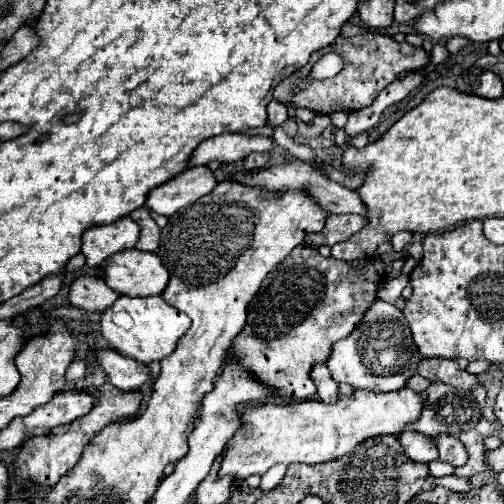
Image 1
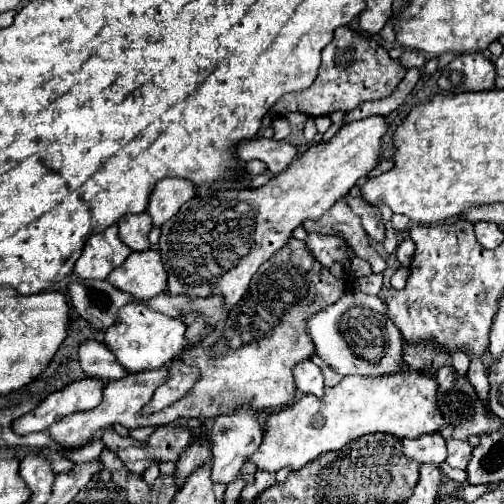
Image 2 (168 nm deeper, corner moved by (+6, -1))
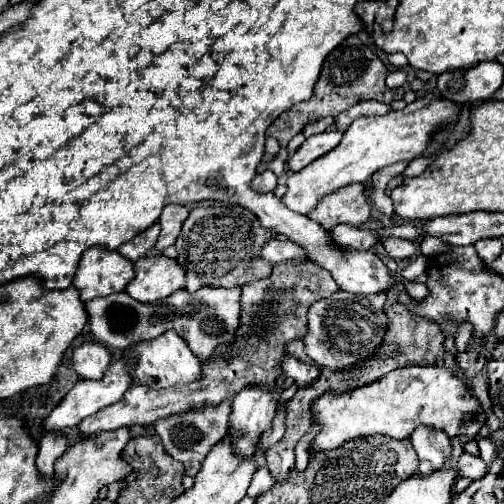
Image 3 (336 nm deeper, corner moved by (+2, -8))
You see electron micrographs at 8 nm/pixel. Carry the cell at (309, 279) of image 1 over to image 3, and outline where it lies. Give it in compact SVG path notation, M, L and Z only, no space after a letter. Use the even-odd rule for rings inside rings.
M310 260L298 262L280 262L274 266L270 278L256 280L244 286L242 294L242 326L234 344L218 346L214 352L214 360L206 360L202 366L202 378L192 384L174 386L166 390L152 390L140 384L134 384L126 390L124 398L100 412L88 416L80 426L78 432L84 436L96 434L100 430L116 430L120 426L150 426L160 418L182 414L190 408L200 408L204 404L220 404L228 396L236 396L242 388L250 384L262 384L270 390L276 388L276 368L282 362L284 348L288 340L302 338L306 334L308 324L308 308L320 296L332 296L338 292L334 278L318 264L310 264Z

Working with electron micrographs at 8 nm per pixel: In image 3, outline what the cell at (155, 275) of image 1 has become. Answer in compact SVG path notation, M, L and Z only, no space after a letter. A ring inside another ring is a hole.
M164 254L144 256L134 264L136 278L126 292L138 302L156 302L186 288L184 268Z

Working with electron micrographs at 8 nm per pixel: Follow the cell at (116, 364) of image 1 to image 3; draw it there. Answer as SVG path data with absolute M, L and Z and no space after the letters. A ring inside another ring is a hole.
M84 342L78 348L74 348L72 366L80 378L100 380L106 368L110 366L110 358L112 354L100 342Z

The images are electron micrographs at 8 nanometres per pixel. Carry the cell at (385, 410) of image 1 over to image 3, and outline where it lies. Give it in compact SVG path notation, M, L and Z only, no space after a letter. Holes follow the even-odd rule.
M404 366L392 370L384 378L352 392L324 394L312 404L312 412L314 422L324 426L312 442L312 450L332 450L346 440L370 434L384 434L402 440L422 424L442 428L450 438L474 438L486 422L486 414L478 398L468 390L466 380L454 374L448 366Z

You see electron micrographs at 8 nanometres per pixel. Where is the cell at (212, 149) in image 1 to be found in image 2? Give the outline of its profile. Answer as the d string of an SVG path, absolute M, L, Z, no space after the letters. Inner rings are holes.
M256 137L256 139L246 139L240 141L234 149L236 159L244 165L250 159L260 159L268 165L268 169L276 175L282 173L284 169L288 169L288 165L292 163L294 155L296 155L296 147L292 147L286 141L274 141L274 139L264 139L264 137Z

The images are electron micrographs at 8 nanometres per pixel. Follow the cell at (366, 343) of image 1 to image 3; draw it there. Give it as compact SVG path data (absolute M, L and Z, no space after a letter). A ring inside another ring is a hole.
M338 290L330 298L316 300L308 310L308 334L302 338L304 352L322 368L342 370L370 358L386 332L388 318L384 312L374 310L366 296Z

